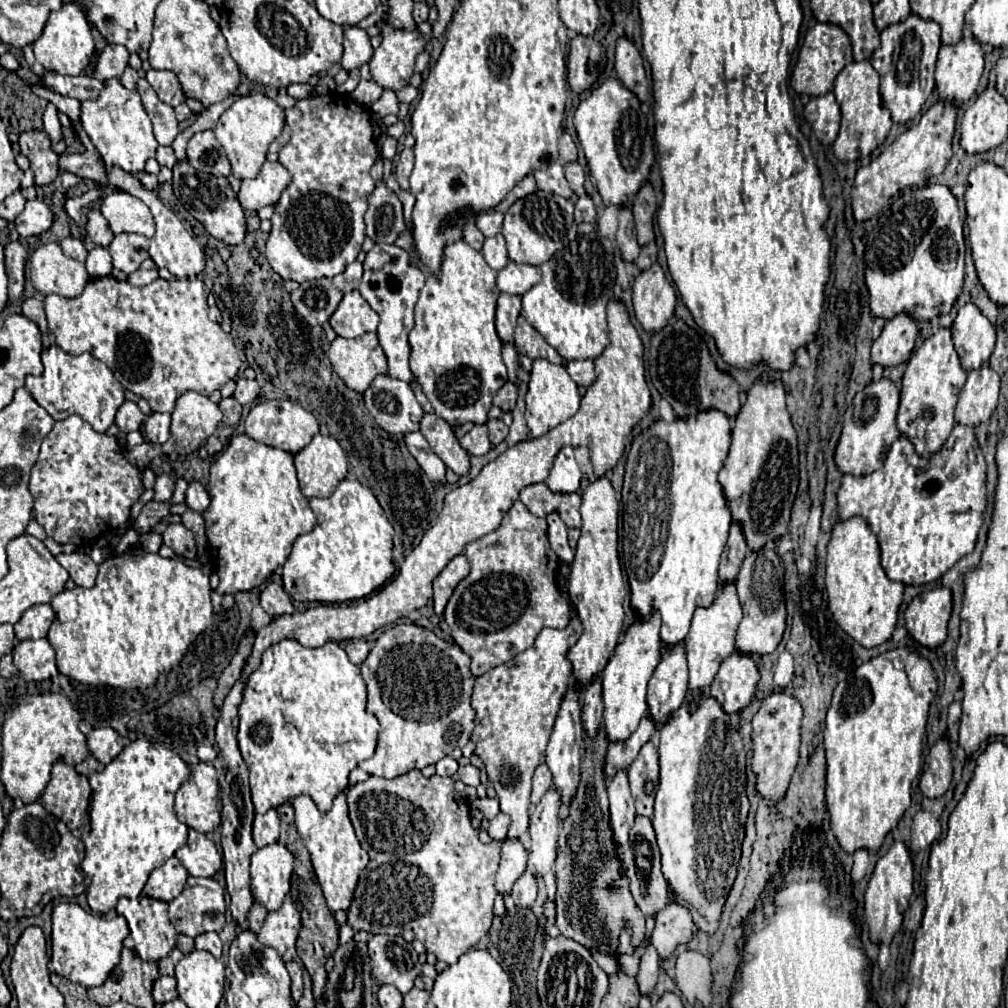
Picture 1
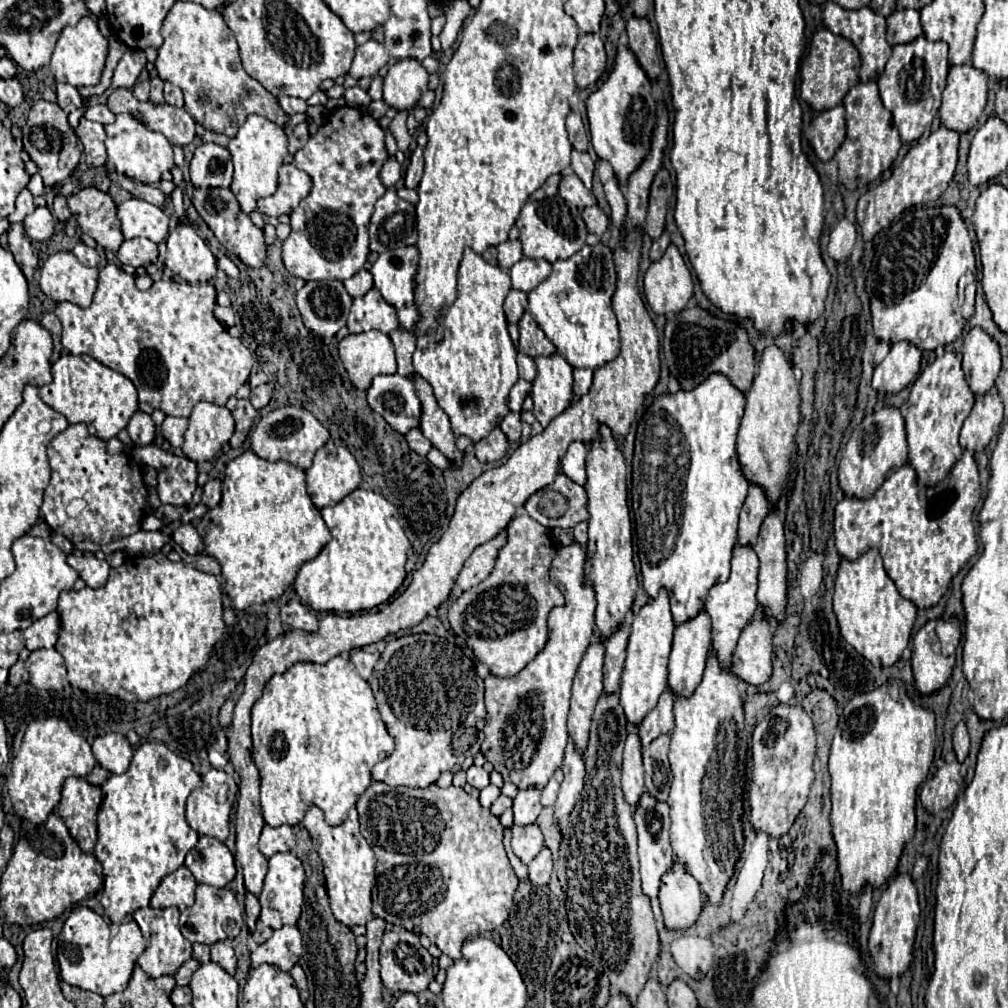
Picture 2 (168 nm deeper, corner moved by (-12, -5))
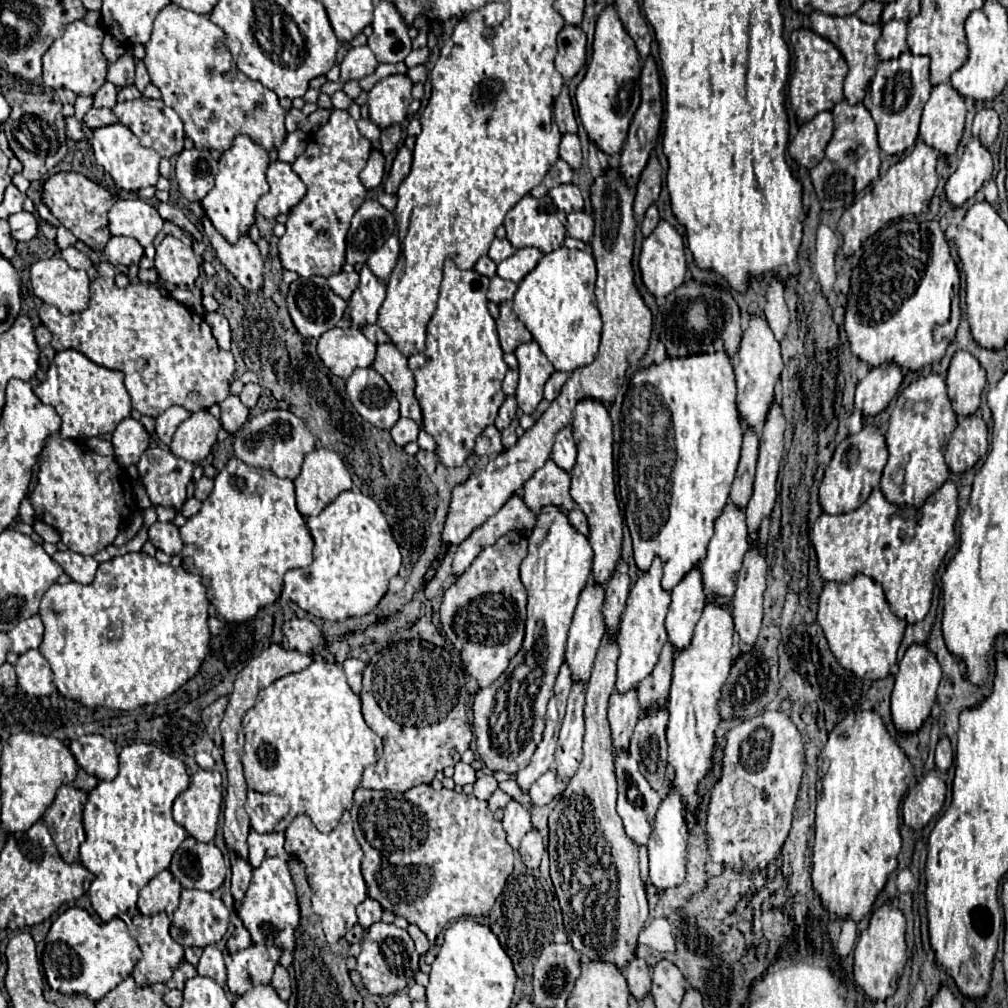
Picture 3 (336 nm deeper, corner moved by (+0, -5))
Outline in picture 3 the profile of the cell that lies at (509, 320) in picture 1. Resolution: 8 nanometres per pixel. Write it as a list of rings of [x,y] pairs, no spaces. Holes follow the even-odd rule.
[[[494,276],[490,280],[490,288],[488,288],[488,300],[494,302],[494,304],[502,304],[502,302],[508,302],[514,298],[516,294],[516,284],[510,282],[510,280],[502,280],[498,276]]]

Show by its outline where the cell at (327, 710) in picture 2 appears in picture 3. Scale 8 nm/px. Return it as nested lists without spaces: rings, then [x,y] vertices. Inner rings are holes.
[[[316,658],[308,668],[288,674],[258,692],[256,704],[244,720],[244,775],[248,784],[246,812],[256,832],[284,832],[298,814],[308,814],[320,832],[330,832],[344,810],[352,806],[354,790],[360,786],[362,770],[382,754],[382,740],[364,722],[360,696],[352,692],[344,670],[336,662]]]

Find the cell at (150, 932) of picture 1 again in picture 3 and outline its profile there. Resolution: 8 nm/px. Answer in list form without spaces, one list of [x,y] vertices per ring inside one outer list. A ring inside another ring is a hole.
[[[164,912],[154,914],[154,916],[134,916],[129,926],[134,936],[134,940],[138,942],[140,950],[142,950],[142,958],[138,960],[138,964],[134,966],[134,980],[138,986],[146,986],[146,984],[154,984],[154,982],[166,982],[172,972],[184,962],[184,948],[172,940],[168,928],[170,928],[170,920]]]

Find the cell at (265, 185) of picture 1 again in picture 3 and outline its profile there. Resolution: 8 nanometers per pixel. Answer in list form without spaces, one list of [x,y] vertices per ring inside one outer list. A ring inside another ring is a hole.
[[[280,160],[270,164],[266,176],[268,176],[270,192],[258,200],[256,212],[262,214],[264,218],[276,218],[278,214],[288,214],[290,208],[304,198],[306,194],[304,182],[290,168],[290,164]]]

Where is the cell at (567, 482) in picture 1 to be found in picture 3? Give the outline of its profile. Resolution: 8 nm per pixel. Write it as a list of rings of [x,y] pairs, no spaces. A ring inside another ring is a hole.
[[[564,428],[556,434],[552,460],[566,472],[570,472],[574,468],[574,464],[576,464],[576,442],[574,442],[570,428]]]

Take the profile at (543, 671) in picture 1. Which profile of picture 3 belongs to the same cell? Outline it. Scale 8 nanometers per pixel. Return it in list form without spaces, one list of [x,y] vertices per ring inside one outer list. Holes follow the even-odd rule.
[[[542,508],[536,528],[528,536],[528,556],[520,564],[520,578],[528,592],[528,620],[526,620],[526,638],[520,652],[510,660],[506,672],[486,688],[480,688],[474,696],[472,712],[472,728],[476,736],[476,752],[480,760],[492,772],[506,772],[516,774],[518,770],[530,764],[532,754],[536,752],[538,744],[542,742],[542,732],[546,726],[546,706],[552,698],[556,674],[564,662],[568,626],[572,624],[572,614],[576,610],[576,602],[580,598],[580,590],[584,590],[584,582],[588,582],[592,572],[592,548],[588,538],[576,532],[568,524],[568,516],[558,508]]]

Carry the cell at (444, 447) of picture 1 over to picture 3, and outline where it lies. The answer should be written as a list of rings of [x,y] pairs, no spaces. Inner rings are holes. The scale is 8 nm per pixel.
[[[380,344],[372,368],[376,368],[376,372],[382,374],[384,380],[390,384],[392,392],[400,402],[400,414],[404,418],[412,418],[418,426],[422,426],[420,404],[414,396],[416,382],[406,364],[406,356],[400,354],[400,350],[396,350],[394,344]]]

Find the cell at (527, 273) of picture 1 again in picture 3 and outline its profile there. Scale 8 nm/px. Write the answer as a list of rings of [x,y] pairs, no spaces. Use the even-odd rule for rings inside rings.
[[[520,248],[514,252],[514,256],[506,258],[498,264],[498,276],[504,280],[512,280],[516,284],[522,282],[522,278],[532,272],[542,258],[542,252],[536,248]]]

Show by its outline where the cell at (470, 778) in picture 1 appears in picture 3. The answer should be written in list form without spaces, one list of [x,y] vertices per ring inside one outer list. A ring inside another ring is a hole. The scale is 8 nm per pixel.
[[[458,762],[456,766],[454,766],[454,782],[458,784],[458,786],[464,786],[464,784],[474,784],[476,782],[476,776],[474,776],[474,768],[470,766],[470,764],[464,764],[464,762]]]

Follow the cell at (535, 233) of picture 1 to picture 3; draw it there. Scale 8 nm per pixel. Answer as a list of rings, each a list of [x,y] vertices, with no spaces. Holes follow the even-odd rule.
[[[524,196],[508,214],[504,220],[506,228],[506,238],[514,248],[538,248],[542,254],[550,254],[552,250],[560,248],[566,238],[566,226],[562,224],[556,204],[552,202],[550,196],[544,198],[534,198],[534,196]]]

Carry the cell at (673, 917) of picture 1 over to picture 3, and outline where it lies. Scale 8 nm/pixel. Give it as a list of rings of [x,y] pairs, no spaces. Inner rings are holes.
[[[670,792],[656,814],[656,828],[648,840],[648,854],[650,854],[650,882],[658,890],[658,894],[664,894],[670,888],[676,888],[686,878],[686,866],[684,866],[684,852],[686,852],[686,816],[682,816],[684,806],[676,792]]]

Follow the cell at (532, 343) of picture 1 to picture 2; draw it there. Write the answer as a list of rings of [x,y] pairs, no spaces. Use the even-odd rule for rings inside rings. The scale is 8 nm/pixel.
[[[524,312],[524,316],[518,322],[520,328],[520,340],[518,340],[518,350],[528,354],[528,356],[548,356],[554,354],[556,348],[554,344],[546,338],[546,334],[538,328],[530,312]]]

